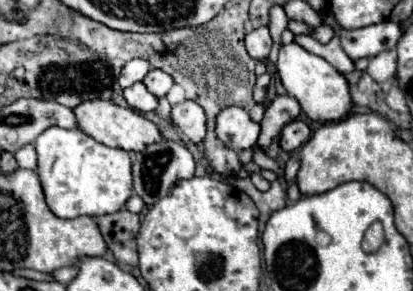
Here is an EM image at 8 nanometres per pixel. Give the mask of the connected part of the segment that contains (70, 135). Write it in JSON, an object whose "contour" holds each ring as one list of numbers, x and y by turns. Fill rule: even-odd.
{"contour":[[51,126,35,140,39,166,37,174,43,186,45,202,59,218,103,216,113,214,125,206,133,194,131,158,129,152,109,148,81,130,65,130]]}

